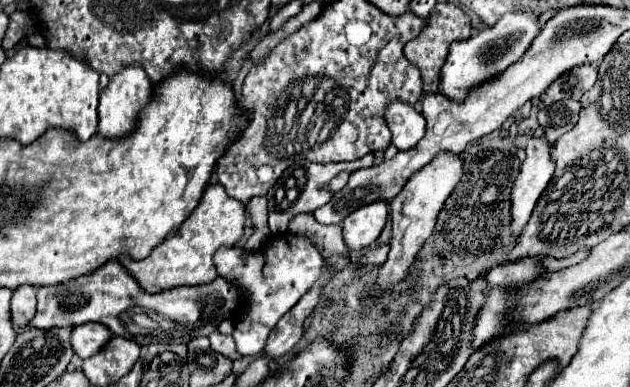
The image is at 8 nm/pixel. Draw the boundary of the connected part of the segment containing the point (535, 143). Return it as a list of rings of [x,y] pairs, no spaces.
[[[532,137],[528,141],[526,159],[520,165],[520,173],[510,193],[510,215],[512,215],[510,229],[514,237],[522,235],[522,229],[528,223],[538,197],[554,177],[554,163],[550,161],[550,149],[552,145],[546,141],[546,137],[538,139]]]

